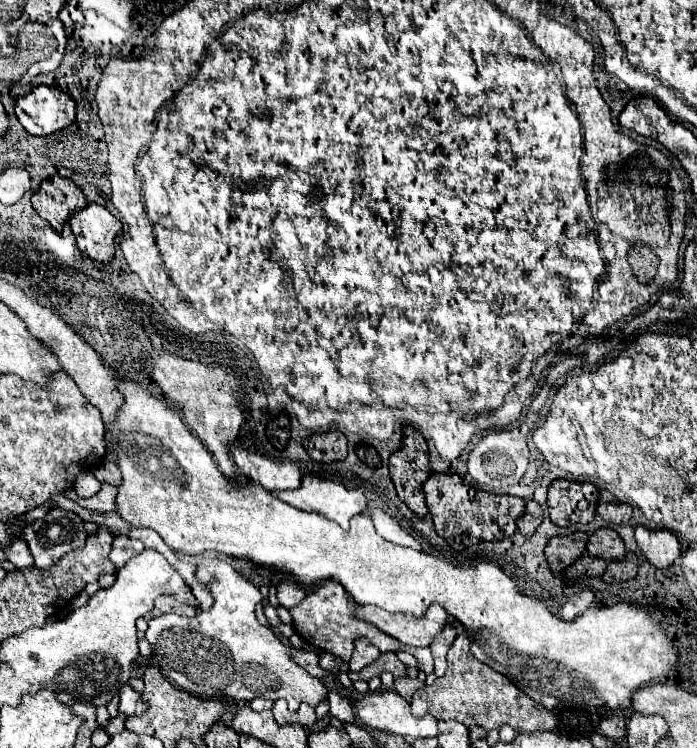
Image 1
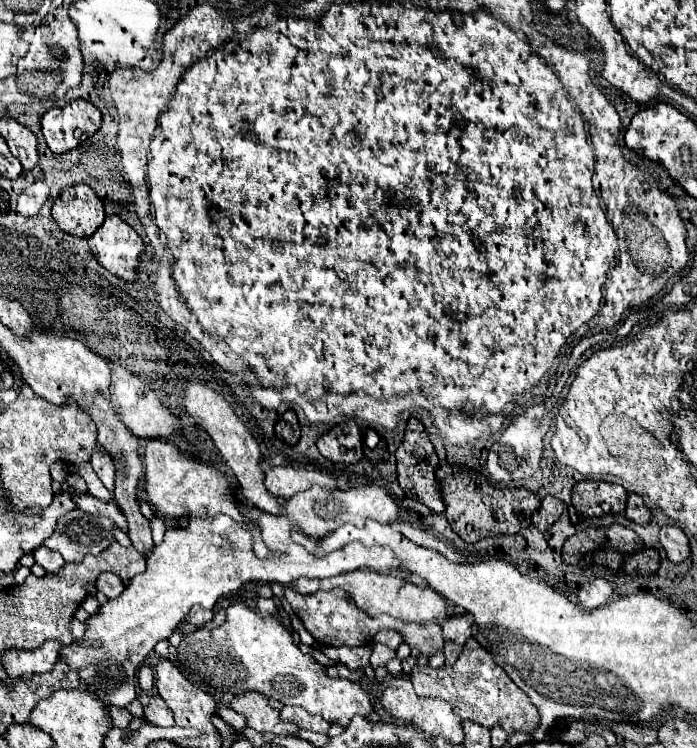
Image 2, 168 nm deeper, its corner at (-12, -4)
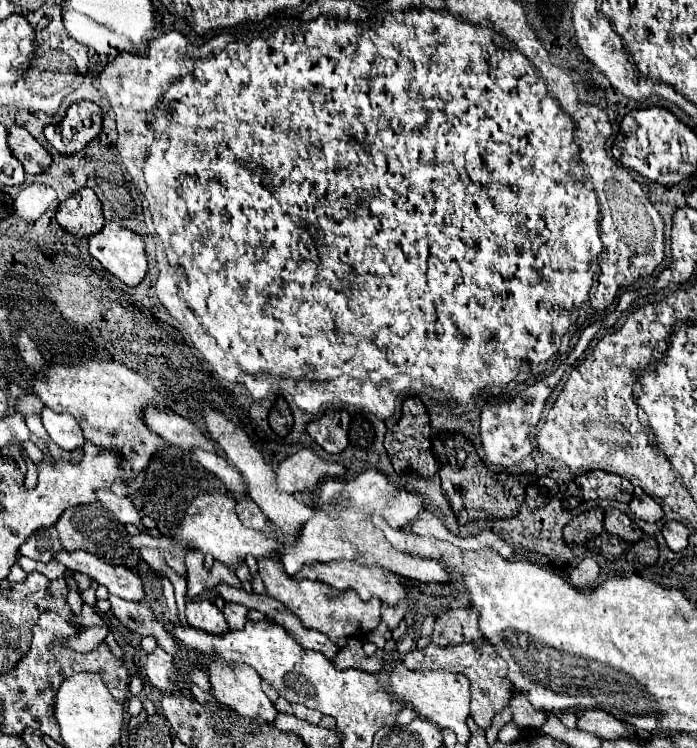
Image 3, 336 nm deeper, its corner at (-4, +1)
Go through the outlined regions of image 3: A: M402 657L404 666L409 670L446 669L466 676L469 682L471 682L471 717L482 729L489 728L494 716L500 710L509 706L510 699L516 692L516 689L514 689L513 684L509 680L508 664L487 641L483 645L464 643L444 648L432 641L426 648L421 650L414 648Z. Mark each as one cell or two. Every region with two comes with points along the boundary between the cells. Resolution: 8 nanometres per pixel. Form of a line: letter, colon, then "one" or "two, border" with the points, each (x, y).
A: one

